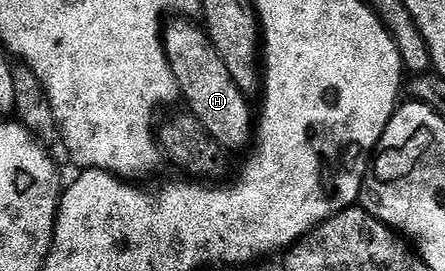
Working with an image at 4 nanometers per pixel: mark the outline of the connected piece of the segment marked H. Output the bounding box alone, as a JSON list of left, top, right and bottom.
[162,18,256,153]

